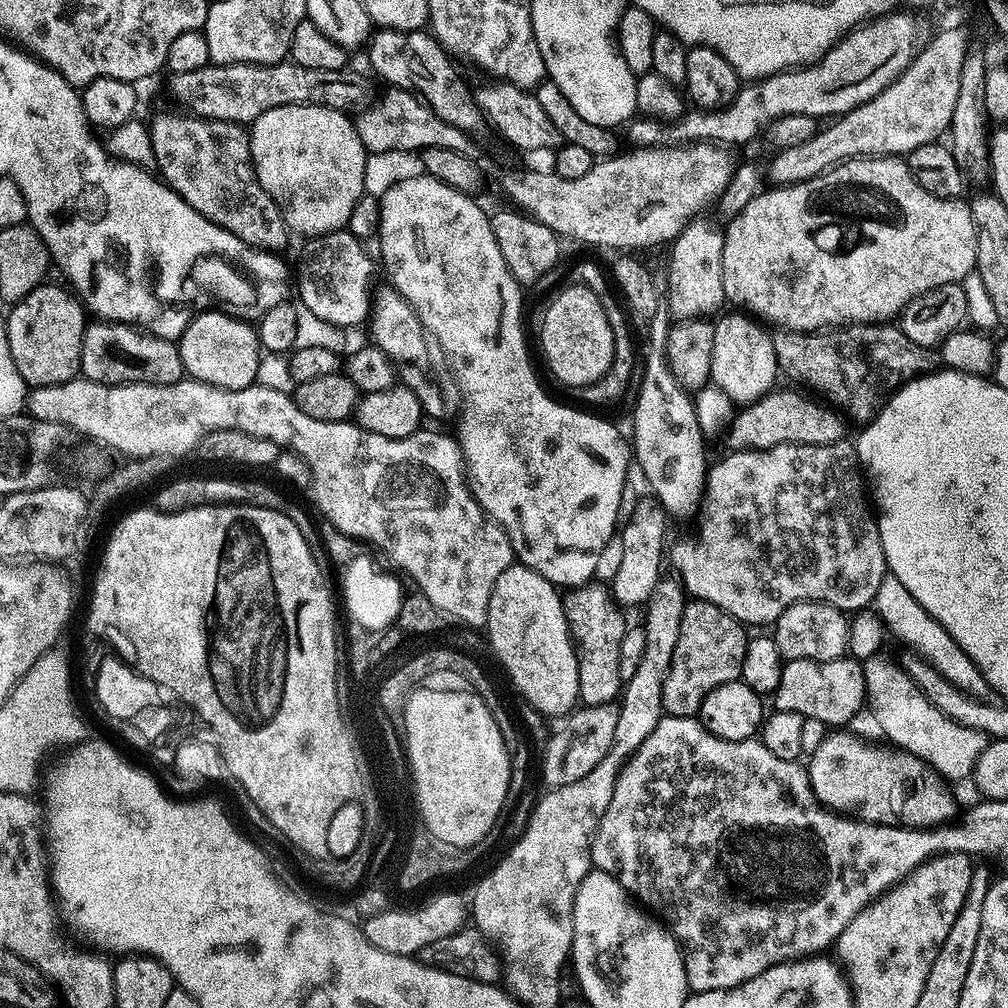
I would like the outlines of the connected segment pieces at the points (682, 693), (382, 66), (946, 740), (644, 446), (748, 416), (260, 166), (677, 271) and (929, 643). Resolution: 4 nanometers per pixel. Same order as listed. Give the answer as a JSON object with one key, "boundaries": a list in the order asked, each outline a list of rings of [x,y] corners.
{"boundaries":[[[[692,598],[685,603],[674,658],[662,686],[662,706],[667,715],[695,717],[710,690],[740,679],[750,639],[749,633],[744,632],[745,625],[710,602]]],[[[380,28],[373,31],[367,41],[367,48],[368,60],[372,63],[373,70],[388,86],[403,88],[405,92],[419,96],[434,110],[434,114],[438,114],[438,118],[464,131],[471,131],[482,124],[480,107],[476,105],[473,93],[470,88],[468,92],[467,86],[452,65],[453,57],[435,35],[424,30],[399,32],[393,28]]],[[[875,655],[862,662],[865,699],[869,709],[885,736],[898,747],[906,750],[907,755],[918,759],[932,767],[937,773],[950,780],[967,779],[973,773],[973,766],[986,745],[986,738],[976,730],[969,727],[958,726],[948,716],[933,706],[928,699],[918,690],[917,684],[909,678],[897,661],[890,661],[883,656]]],[[[648,384],[648,396],[644,396],[644,400],[634,400],[634,407],[632,412],[632,440],[630,436],[630,444],[634,449],[634,460],[640,463],[640,468],[644,471],[644,476],[648,479],[648,484],[653,488],[655,499],[668,514],[673,512],[684,512],[688,507],[695,505],[701,499],[704,489],[706,487],[706,477],[710,471],[710,464],[704,461],[704,439],[703,433],[700,431],[700,423],[696,417],[696,405],[693,397],[689,395],[685,389],[681,388],[679,384]]],[[[768,391],[760,399],[745,403],[732,416],[726,428],[729,449],[732,452],[763,450],[779,444],[839,444],[845,439],[845,421],[827,403],[819,404],[818,401],[811,400],[816,398],[803,391],[778,391]]],[[[321,104],[278,106],[252,121],[248,145],[262,190],[266,190],[279,206],[285,224],[293,233],[301,232],[304,238],[315,238],[347,229],[354,206],[365,195],[363,174],[369,153],[362,138],[358,138],[355,123],[345,113]]],[[[704,219],[691,220],[670,245],[672,253],[668,256],[668,270],[666,270],[668,280],[666,301],[671,315],[677,321],[704,318],[704,315],[710,312],[719,313],[726,304],[722,286],[724,228],[712,220]]],[[[885,574],[882,578],[882,586],[878,586],[878,594],[874,601],[874,611],[880,616],[885,629],[891,635],[893,632],[905,644],[905,649],[921,656],[927,664],[934,666],[934,670],[938,670],[938,674],[954,682],[954,686],[958,686],[963,692],[969,692],[972,696],[984,698],[989,695],[986,678],[966,654],[966,650],[962,650],[962,646],[958,646],[958,642],[950,638],[948,631],[922,607],[918,598],[910,594],[910,590],[906,590],[906,586],[902,586],[902,582],[898,582],[896,576]]]]}

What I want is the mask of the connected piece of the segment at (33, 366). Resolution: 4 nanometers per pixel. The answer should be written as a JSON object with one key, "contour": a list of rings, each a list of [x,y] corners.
{"contour":[[[45,282],[30,294],[26,294],[26,298],[15,305],[9,311],[12,313],[6,316],[10,354],[13,356],[18,374],[28,386],[45,388],[51,384],[65,384],[68,380],[77,379],[80,372],[80,351],[86,327],[86,319],[84,320],[86,309],[67,287],[64,288],[59,288],[58,285],[51,284],[51,282]]]}

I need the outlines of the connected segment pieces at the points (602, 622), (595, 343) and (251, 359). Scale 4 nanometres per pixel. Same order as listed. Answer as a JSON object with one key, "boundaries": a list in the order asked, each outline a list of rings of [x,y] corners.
{"boundaries":[[[[596,582],[581,583],[579,588],[573,588],[563,593],[564,617],[568,623],[568,632],[572,635],[572,646],[576,650],[576,661],[578,662],[578,690],[580,691],[579,703],[592,707],[599,704],[611,704],[621,695],[622,681],[618,674],[618,662],[622,654],[622,638],[626,621],[621,609],[613,600],[612,594],[607,587]]],[[[579,282],[573,285],[573,288],[562,289],[545,310],[544,321],[540,324],[540,348],[549,370],[562,383],[579,390],[606,374],[614,358],[614,334],[610,322],[606,322],[606,310],[602,310],[598,294]]],[[[205,310],[197,314],[188,323],[188,329],[180,336],[178,347],[185,373],[191,379],[201,380],[203,384],[213,384],[219,388],[229,388],[230,390],[242,390],[257,383],[262,357],[260,337],[257,329],[249,321],[239,316],[230,316],[223,310]]]]}

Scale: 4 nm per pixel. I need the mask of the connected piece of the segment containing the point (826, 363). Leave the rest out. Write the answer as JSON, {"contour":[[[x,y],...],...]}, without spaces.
{"contour":[[[892,322],[849,324],[815,332],[776,330],[771,335],[779,371],[805,384],[800,385],[805,389],[813,388],[808,389],[813,393],[825,392],[829,396],[827,399],[849,421],[871,420],[880,411],[886,397],[901,384],[937,371],[942,364],[936,348],[910,342],[904,331]]]}

